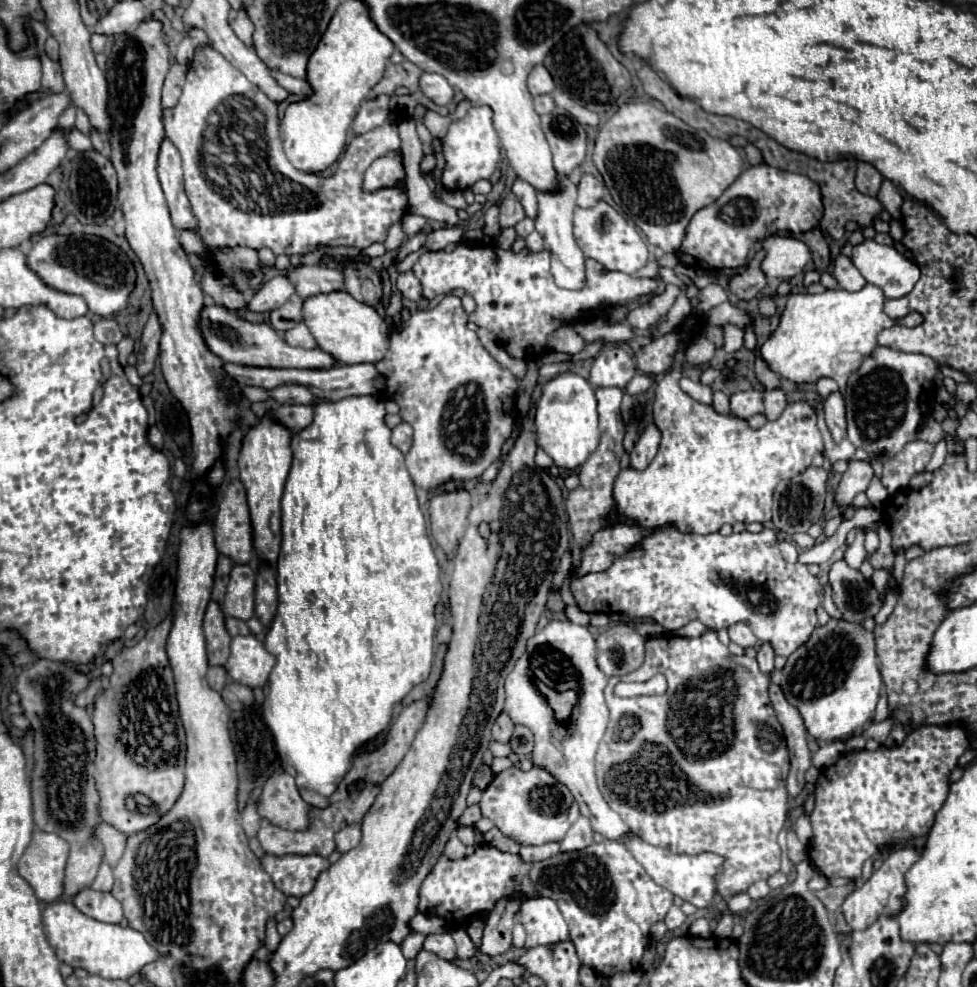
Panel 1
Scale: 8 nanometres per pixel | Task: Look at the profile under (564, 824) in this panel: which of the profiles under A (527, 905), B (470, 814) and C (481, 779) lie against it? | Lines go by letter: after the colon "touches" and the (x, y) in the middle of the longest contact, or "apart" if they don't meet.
A: apart
B: touches (480, 809)
C: touches (488, 784)

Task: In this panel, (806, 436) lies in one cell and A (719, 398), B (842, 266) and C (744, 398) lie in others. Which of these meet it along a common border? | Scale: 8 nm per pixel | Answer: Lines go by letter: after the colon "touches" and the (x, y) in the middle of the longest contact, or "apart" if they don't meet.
A: touches (719, 411)
B: apart
C: touches (739, 417)

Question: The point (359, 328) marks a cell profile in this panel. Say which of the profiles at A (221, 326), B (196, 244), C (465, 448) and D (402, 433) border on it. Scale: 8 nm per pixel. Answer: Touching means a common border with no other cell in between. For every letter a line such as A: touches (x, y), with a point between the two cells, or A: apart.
A: touches (328, 353)
B: apart
C: touches (387, 349)
D: apart

